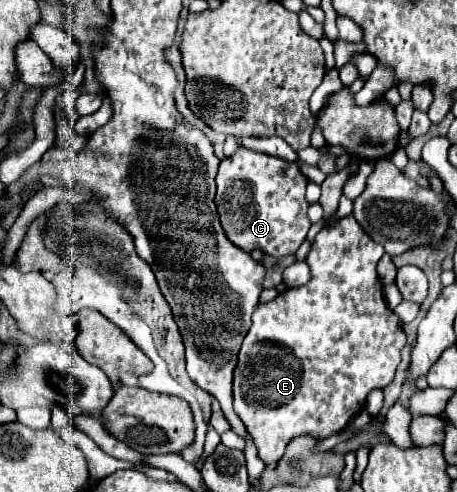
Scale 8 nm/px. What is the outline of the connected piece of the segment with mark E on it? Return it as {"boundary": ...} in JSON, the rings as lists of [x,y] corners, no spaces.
{"boundary":[[[354,215],[336,219],[332,225],[320,229],[306,257],[306,263],[312,265],[312,279],[256,307],[252,327],[238,353],[232,387],[234,411],[246,425],[258,449],[258,457],[266,465],[276,463],[284,455],[286,443],[292,437],[312,433],[324,439],[344,429],[350,419],[364,409],[366,395],[376,387],[386,387],[394,379],[406,337],[400,329],[400,319],[388,309],[382,295],[376,273],[382,255],[384,247],[364,233]]]}

